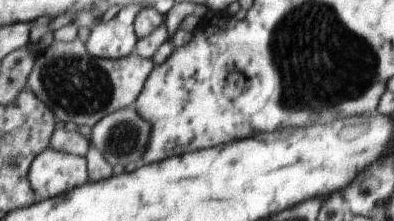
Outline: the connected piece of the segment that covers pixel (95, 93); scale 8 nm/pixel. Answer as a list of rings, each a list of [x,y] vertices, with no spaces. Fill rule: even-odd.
[[[78,38],[71,42],[50,40],[30,74],[29,87],[52,107],[60,124],[74,121],[95,127],[106,116],[136,106],[156,66],[137,51],[129,57],[106,59],[94,56],[87,42]]]

